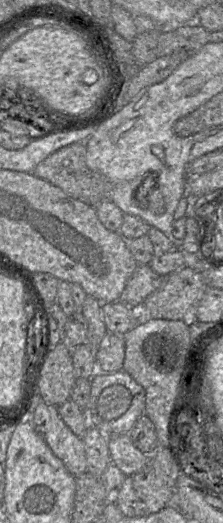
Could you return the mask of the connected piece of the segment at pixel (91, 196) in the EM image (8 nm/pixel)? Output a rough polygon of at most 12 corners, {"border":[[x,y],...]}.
{"border":[[85,143],[65,146],[33,174],[96,207],[112,183],[86,165]]}

